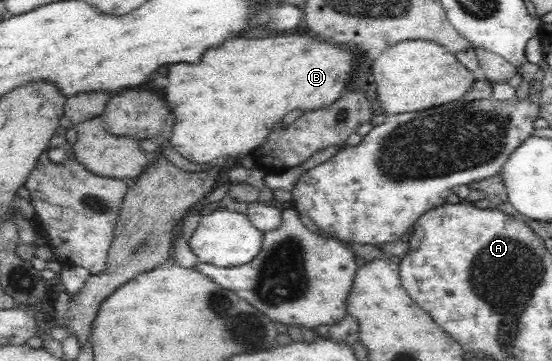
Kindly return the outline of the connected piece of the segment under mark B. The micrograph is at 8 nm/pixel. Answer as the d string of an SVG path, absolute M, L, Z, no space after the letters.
M292 32L289 34L273 34L273 39L259 38L259 36L255 38L229 37L229 39L223 41L222 45L210 49L211 53L205 53L201 57L203 61L199 61L199 63L172 64L168 69L168 81L163 91L163 99L166 101L170 113L175 116L175 125L171 129L168 143L173 150L180 153L185 159L199 165L211 164L217 159L227 160L229 157L246 156L253 149L259 147L267 139L274 127L280 125L283 117L294 109L299 109L305 114L311 110L323 109L323 106L330 106L335 99L342 96L343 89L347 87L347 83L349 83L347 77L351 77L351 71L355 71L355 53L359 51L357 47L353 47L353 49L347 47L347 44L345 44L345 47L341 47L341 44L329 45L329 43L321 43L321 41L317 41L313 37L307 37L307 35L299 37L299 35Z

